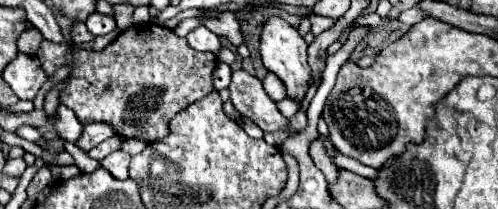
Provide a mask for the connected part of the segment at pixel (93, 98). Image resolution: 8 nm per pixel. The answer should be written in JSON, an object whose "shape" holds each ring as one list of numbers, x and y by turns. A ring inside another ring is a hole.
{"shape":[[152,22,136,24,136,26,132,26,132,28,124,30,124,32,120,32,118,38,116,38,112,44,108,44,104,50,100,50,100,52,94,52,94,50,82,50,82,48,72,50,72,46,70,46,68,42,64,42,64,44,56,44,56,42,48,42,48,40,44,40,42,46,40,46,40,50,36,52,36,58,40,60,40,64,42,64,44,72,48,74,48,78,52,78,54,72,56,72,58,68,62,68,62,66,70,66,70,74,68,74,68,78,64,80,64,90,60,92,60,104,72,108,82,124,88,124,88,122,110,122,112,126,116,126,116,132,118,132,122,138,144,138,144,140,148,140,148,142,156,142,156,140,160,140,160,138,164,138,164,136,168,134,168,122,170,122,170,118,172,118,174,114,178,114,178,112,184,110,188,104,192,104,192,102,204,98,206,94,210,94,210,92,214,90,214,84,212,84,212,70,214,70,214,66,216,66,216,56,214,56,212,52,198,52,198,50,192,50,192,48,188,46,186,38,176,36,172,28,166,28,166,26,160,26,160,24,152,24],[148,92,152,92,152,98,136,98,138,94,140,94,140,96,142,96,142,94,146,96]]}

